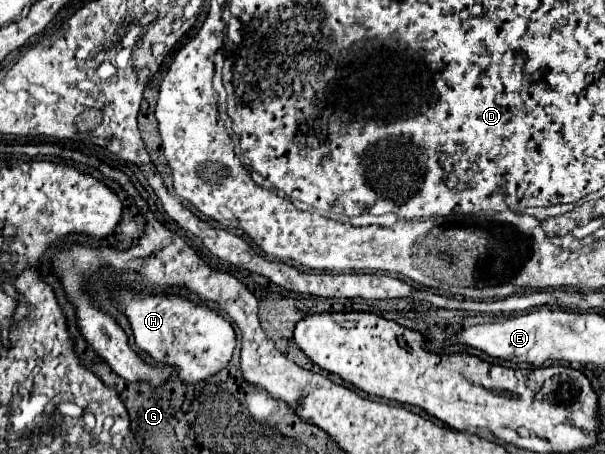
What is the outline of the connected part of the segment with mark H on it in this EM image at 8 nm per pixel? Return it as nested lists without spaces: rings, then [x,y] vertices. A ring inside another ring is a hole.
[[[118,286],[118,302],[124,314],[128,314],[130,318],[136,344],[146,354],[150,354],[158,364],[172,366],[184,384],[198,384],[228,366],[234,346],[236,346],[236,334],[234,334],[232,324],[220,314],[216,314],[214,310],[206,306],[196,306],[180,296],[138,296],[126,286]]]

